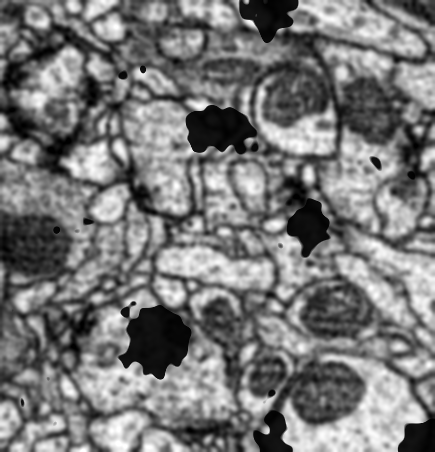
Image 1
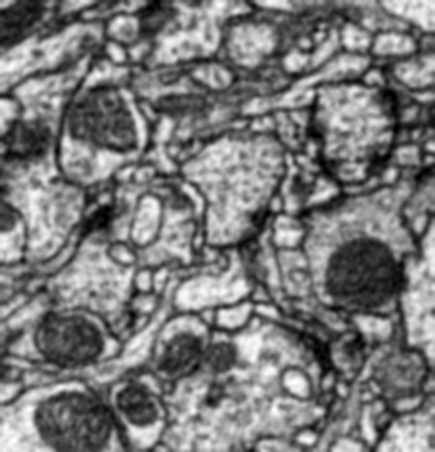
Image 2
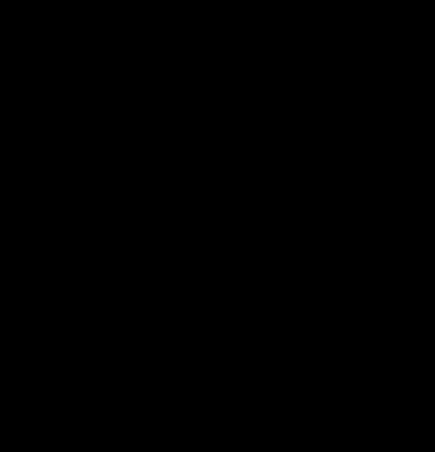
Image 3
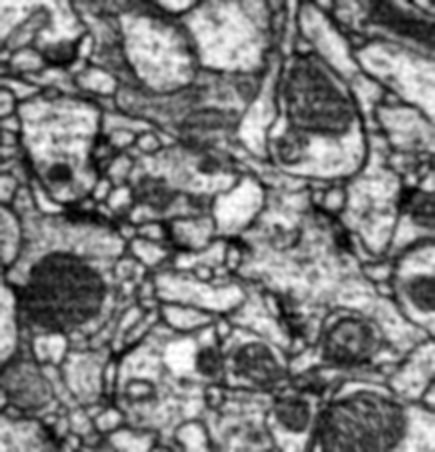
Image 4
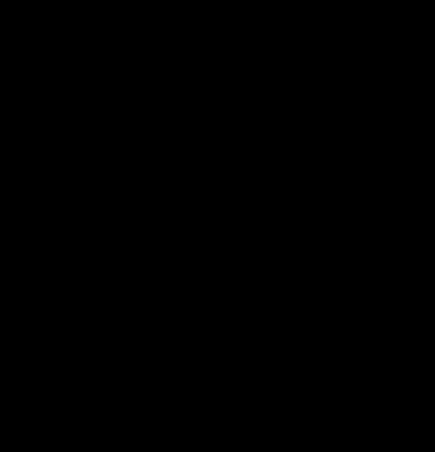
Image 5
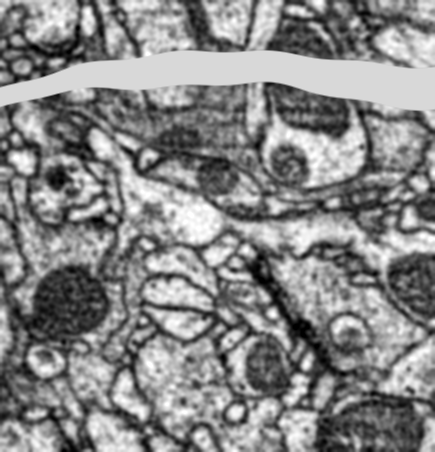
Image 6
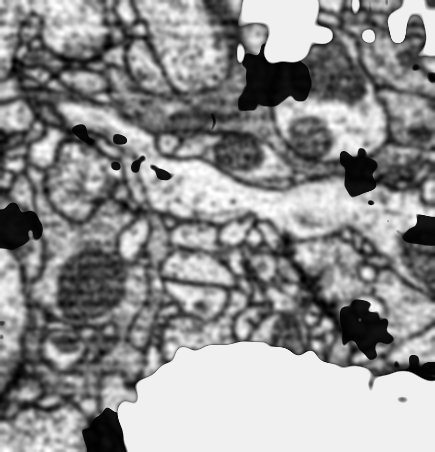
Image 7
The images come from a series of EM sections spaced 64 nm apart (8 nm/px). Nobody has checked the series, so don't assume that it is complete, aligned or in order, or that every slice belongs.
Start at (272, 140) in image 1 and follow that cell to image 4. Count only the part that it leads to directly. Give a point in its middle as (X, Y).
(319, 135)

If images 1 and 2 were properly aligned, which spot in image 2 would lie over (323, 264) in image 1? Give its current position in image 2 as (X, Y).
(78, 296)

